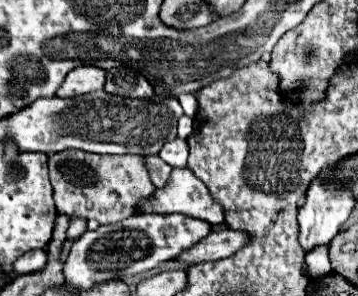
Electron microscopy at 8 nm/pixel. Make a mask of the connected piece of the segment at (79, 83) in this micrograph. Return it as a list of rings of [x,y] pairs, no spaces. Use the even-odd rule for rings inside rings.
[[[80,65],[66,75],[66,79],[58,87],[56,95],[58,97],[76,97],[76,95],[84,95],[88,91],[104,89],[104,77],[106,77],[104,69],[94,67],[94,65]]]

